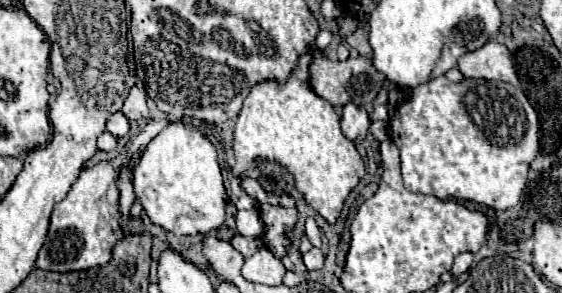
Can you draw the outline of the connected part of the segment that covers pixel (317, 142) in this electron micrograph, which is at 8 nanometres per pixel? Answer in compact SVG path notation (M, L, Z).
M320 32L316 36L316 40L308 46L308 52L304 52L298 58L298 66L290 72L290 78L286 82L280 84L276 78L268 78L268 80L262 80L258 84L254 84L248 98L244 100L244 106L238 114L238 118L236 118L232 138L234 138L236 166L240 168L240 172L252 168L258 160L276 160L276 162L280 162L294 176L296 188L304 194L304 200L320 216L324 216L330 224L334 224L336 218L340 216L344 200L358 186L358 182L364 178L366 166L364 166L364 160L362 160L360 152L356 150L354 142L350 142L342 134L340 118L338 118L334 106L330 102L326 102L324 98L320 98L318 94L314 94L314 90L310 88L310 82L308 82L310 80L310 66L316 58L316 50L324 52L328 48L330 40L332 40L330 32Z

